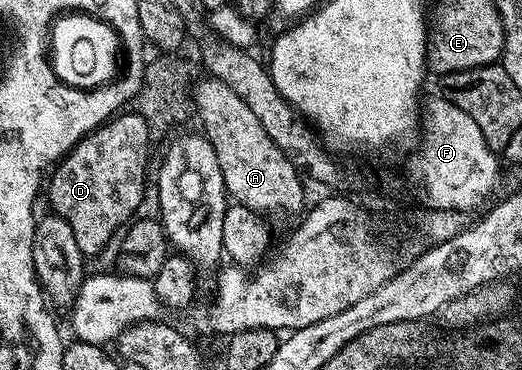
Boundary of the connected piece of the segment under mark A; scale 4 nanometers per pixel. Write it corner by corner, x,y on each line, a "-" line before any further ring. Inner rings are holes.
203,77
195,87
195,107
203,122
202,134
207,136
217,153
228,196
238,206
248,207
268,220
298,216
304,210
300,172
291,164
289,157
285,157
273,137
265,133
265,128
261,126
261,121
257,121
249,105
245,105
245,101
241,101
241,97
225,85
225,81

